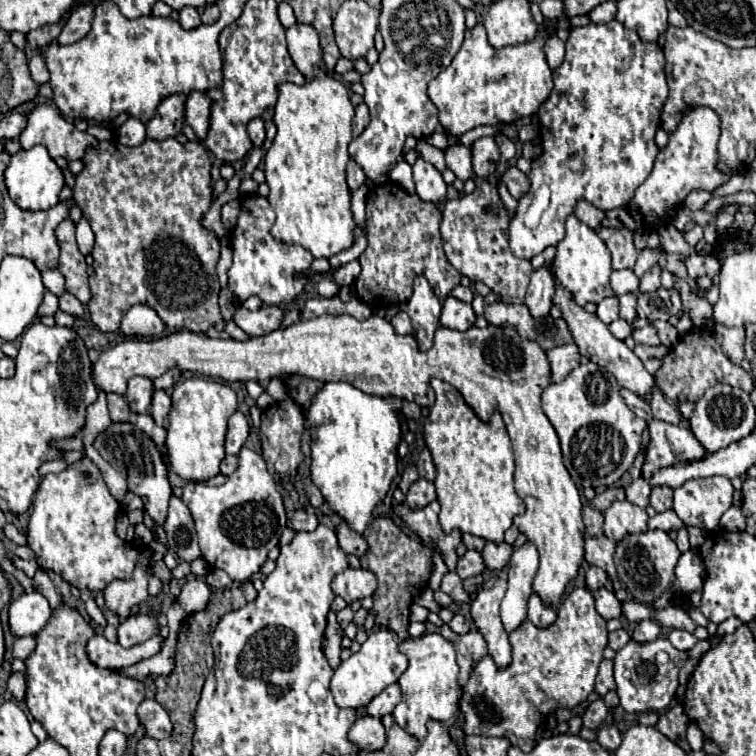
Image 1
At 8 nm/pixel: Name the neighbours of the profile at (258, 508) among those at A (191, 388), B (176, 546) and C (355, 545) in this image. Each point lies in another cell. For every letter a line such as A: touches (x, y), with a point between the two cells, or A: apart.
A: touches (195, 481)
B: touches (193, 525)
C: apart

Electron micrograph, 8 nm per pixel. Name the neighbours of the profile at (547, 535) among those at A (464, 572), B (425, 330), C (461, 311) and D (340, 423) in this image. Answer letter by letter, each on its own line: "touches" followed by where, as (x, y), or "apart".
A: apart
B: touches (431, 346)
C: touches (457, 329)
D: touches (364, 391)

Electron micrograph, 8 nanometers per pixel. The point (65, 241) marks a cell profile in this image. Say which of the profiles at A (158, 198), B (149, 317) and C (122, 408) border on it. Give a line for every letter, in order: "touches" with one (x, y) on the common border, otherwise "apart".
A: touches (90, 291)
B: apart
C: apart

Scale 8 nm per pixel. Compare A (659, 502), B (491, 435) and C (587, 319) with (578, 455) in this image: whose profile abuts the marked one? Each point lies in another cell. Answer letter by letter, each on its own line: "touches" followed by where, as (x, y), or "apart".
A: apart
B: apart
C: touches (607, 371)

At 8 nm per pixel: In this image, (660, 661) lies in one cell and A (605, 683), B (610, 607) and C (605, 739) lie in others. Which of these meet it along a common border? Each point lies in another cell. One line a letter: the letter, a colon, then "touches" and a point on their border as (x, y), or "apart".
A: touches (612, 677)
B: apart
C: apart

